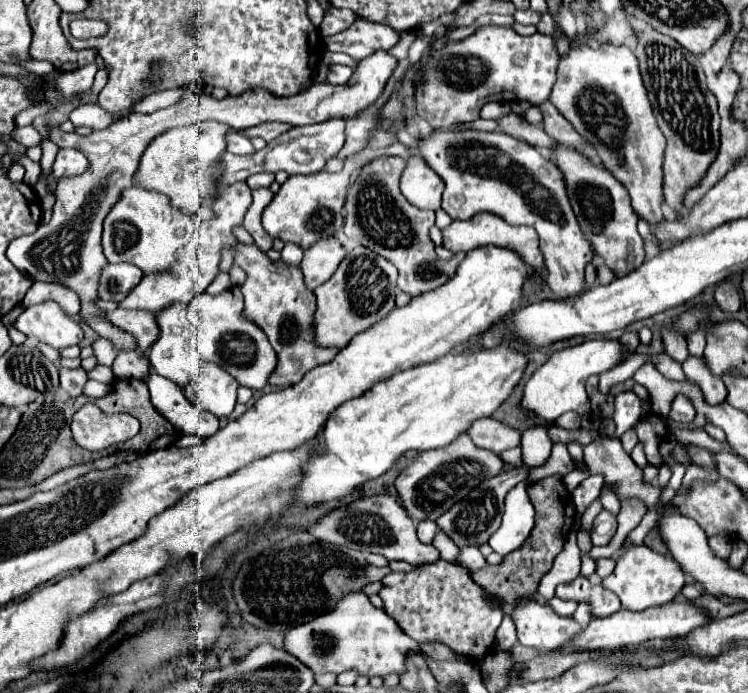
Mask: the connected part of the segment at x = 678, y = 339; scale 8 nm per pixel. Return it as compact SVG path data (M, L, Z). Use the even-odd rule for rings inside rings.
M663 330L661 336L663 336L663 342L665 342L665 352L667 352L671 358L675 358L675 361L683 363L689 356L685 338L683 338L683 336L677 336L677 334L671 332L671 330Z

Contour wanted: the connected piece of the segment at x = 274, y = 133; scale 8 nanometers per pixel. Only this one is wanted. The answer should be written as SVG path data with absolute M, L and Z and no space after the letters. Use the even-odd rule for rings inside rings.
M257 124L257 126L253 126L253 128L245 128L245 130L239 130L239 134L243 134L243 136L249 136L249 138L255 138L255 136L259 136L259 138L263 138L265 142L271 142L273 138L277 138L281 132L285 132L285 130L289 130L291 126L289 124Z

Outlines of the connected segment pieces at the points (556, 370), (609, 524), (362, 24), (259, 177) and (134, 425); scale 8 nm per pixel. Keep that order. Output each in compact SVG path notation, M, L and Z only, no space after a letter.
M593 338L577 346L557 350L527 380L521 408L549 422L557 420L561 414L571 410L577 414L587 414L587 392L585 392L587 378L619 366L623 358L625 358L625 346L619 340L609 340L609 338Z
M601 510L597 514L597 518L593 520L591 530L593 530L593 544L595 546L605 546L613 538L613 534L617 530L617 516L607 512L607 510Z
M359 16L347 30L327 36L325 48L333 52L345 52L351 58L365 58L375 50L391 50L399 42L399 32L387 24L371 22Z
M253 174L247 178L247 184L251 190L257 190L257 188L269 188L273 180L275 180L275 174Z
M85 404L73 414L73 438L87 450L101 450L125 442L139 432L139 420L131 414L107 414L95 404Z

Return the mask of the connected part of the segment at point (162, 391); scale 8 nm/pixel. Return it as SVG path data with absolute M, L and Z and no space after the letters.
M153 368L143 376L143 380L149 388L153 406L175 426L177 432L209 438L219 430L219 418L189 402L175 382L159 376Z

